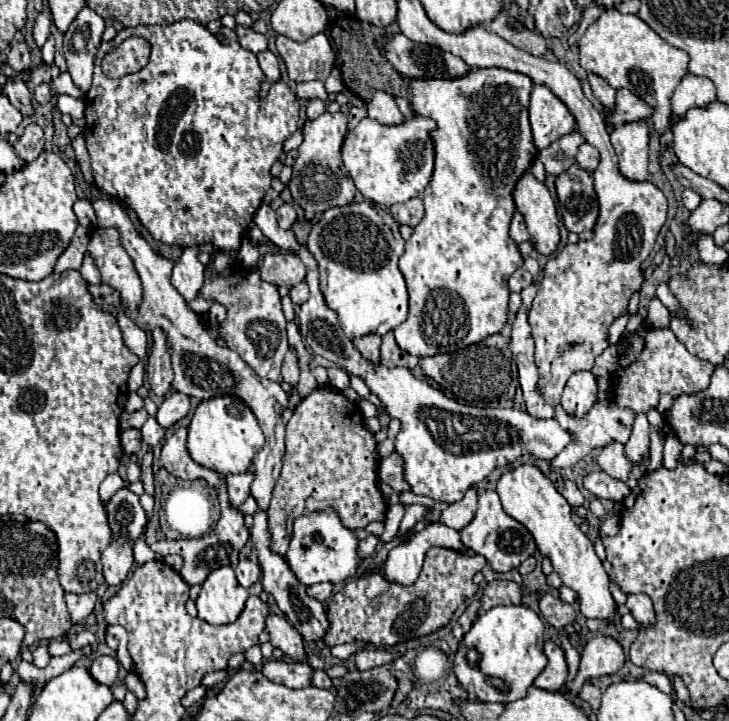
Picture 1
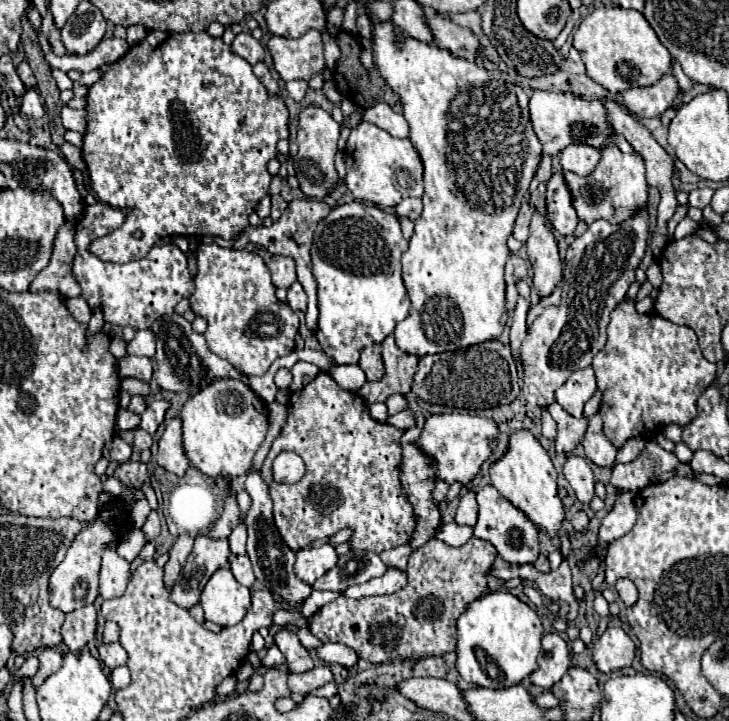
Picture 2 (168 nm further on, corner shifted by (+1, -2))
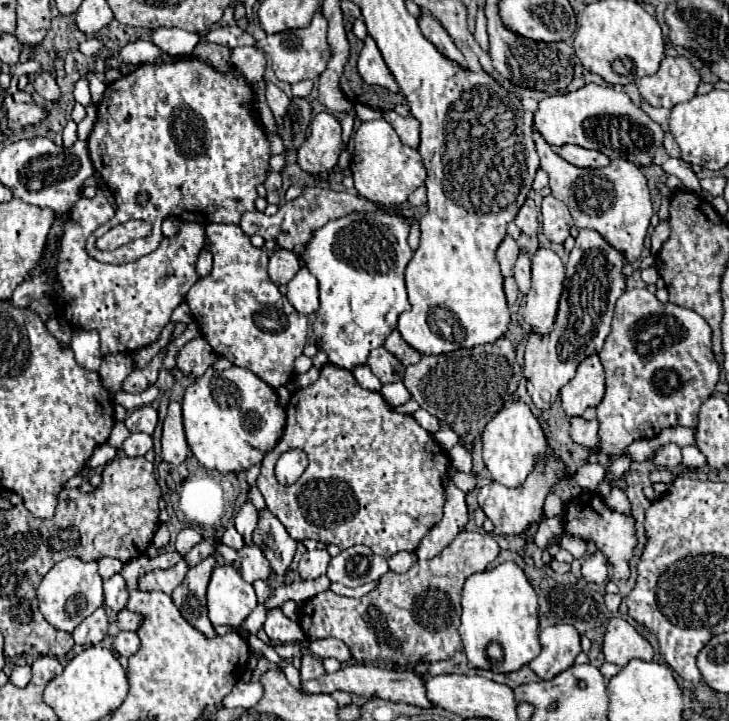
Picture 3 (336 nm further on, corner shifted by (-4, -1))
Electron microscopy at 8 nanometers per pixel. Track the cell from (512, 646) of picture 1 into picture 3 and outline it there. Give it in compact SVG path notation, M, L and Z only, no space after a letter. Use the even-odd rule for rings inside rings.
M513 561L501 563L495 569L471 575L463 587L463 613L459 635L463 651L469 659L471 669L491 669L497 673L513 673L523 665L529 665L539 653L539 617L537 617L537 595L529 585L523 569ZM497 643L503 649L503 661L491 661L487 657L487 645Z

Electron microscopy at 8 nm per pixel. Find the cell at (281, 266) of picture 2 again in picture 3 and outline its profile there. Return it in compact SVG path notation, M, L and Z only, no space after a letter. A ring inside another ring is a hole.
M275 249L275 253L269 257L269 277L275 285L287 285L295 273L301 269L299 257L285 249Z

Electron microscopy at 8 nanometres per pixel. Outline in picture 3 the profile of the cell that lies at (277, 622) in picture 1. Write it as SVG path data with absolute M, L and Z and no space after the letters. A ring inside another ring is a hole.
M303 655L301 659L301 677L303 679L319 679L325 673L323 661L317 659L315 655Z

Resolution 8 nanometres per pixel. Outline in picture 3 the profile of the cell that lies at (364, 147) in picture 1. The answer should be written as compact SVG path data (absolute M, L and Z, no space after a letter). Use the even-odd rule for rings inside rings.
M385 119L361 123L361 127L355 131L355 147L349 167L355 179L357 193L377 205L405 203L407 197L427 179L419 151L403 145L395 129Z

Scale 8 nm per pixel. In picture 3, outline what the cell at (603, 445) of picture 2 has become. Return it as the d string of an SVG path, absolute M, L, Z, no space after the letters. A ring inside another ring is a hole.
M573 417L569 427L571 439L589 451L599 451L599 423L597 421L585 421L583 417Z

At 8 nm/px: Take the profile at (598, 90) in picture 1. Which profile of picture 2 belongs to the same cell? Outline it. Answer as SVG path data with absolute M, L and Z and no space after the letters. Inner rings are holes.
M604 100L604 106L606 106L606 110L608 110L608 120L610 120L610 124L614 126L614 130L616 130L618 134L622 134L622 136L634 146L634 150L644 158L648 184L650 184L650 186L656 186L656 188L660 190L660 194L662 194L662 200L660 200L660 204L658 204L656 226L654 226L652 236L650 236L650 248L652 248L652 252L654 252L654 258L658 258L658 256L662 254L666 242L670 240L670 236L668 236L668 220L674 216L676 206L678 206L676 196L674 196L674 190L672 190L672 174L674 174L672 158L666 154L666 150L652 138L652 134L650 134L638 120L634 120L626 110L622 110L622 106L620 106L618 102L614 102L614 100Z

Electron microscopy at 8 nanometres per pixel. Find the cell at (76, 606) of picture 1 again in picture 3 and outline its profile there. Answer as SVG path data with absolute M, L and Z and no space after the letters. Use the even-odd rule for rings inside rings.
M99 607L95 613L91 613L89 617L85 617L75 629L73 629L73 639L77 647L91 647L91 645L99 645L103 641L103 637L107 635L107 615L105 609Z

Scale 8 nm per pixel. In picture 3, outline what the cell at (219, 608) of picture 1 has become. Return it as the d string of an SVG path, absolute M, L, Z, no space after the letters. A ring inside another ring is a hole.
M219 565L213 569L207 587L207 609L213 625L237 627L257 607L253 585L241 579L233 565Z

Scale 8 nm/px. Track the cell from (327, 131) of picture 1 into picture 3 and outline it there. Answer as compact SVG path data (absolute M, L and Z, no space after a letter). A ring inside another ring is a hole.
M323 111L317 113L311 121L311 135L299 147L299 167L305 173L319 175L329 173L337 165L337 157L341 151L341 125L339 121Z

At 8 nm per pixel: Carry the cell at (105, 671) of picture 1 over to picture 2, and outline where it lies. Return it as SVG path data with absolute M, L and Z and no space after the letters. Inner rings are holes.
M120 642L102 644L98 650L100 650L100 660L102 660L110 670L116 668L116 666L126 664L126 660L128 660L128 654L124 652L124 648L122 648Z

